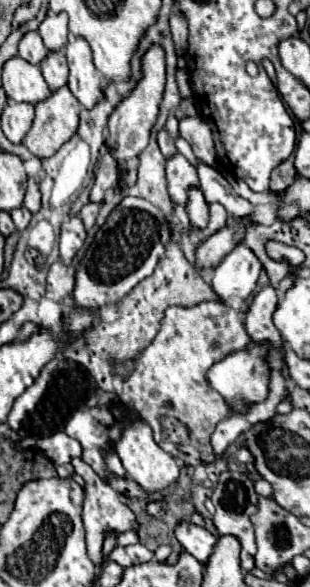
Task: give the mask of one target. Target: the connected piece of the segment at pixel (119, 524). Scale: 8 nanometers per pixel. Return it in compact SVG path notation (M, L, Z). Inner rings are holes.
M72 458L70 464L74 466L74 472L80 474L84 478L84 528L86 528L86 548L88 548L88 556L92 558L94 566L100 566L102 554L102 538L106 530L116 530L116 532L126 532L126 530L136 530L136 522L134 522L134 514L122 504L122 498L118 492L114 492L106 482L102 482L102 478L98 478L98 474L94 474L94 470L90 466L86 466L86 462L82 462L82 458Z

